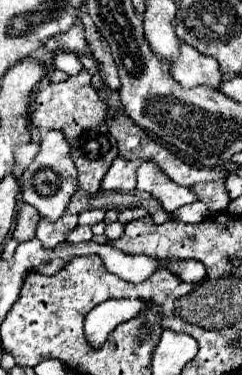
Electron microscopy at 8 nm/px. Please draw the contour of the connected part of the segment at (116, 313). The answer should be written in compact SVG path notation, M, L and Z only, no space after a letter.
M109 299L97 305L85 319L85 335L93 347L101 347L107 335L121 323L133 319L141 309L145 309L145 301L137 299Z

